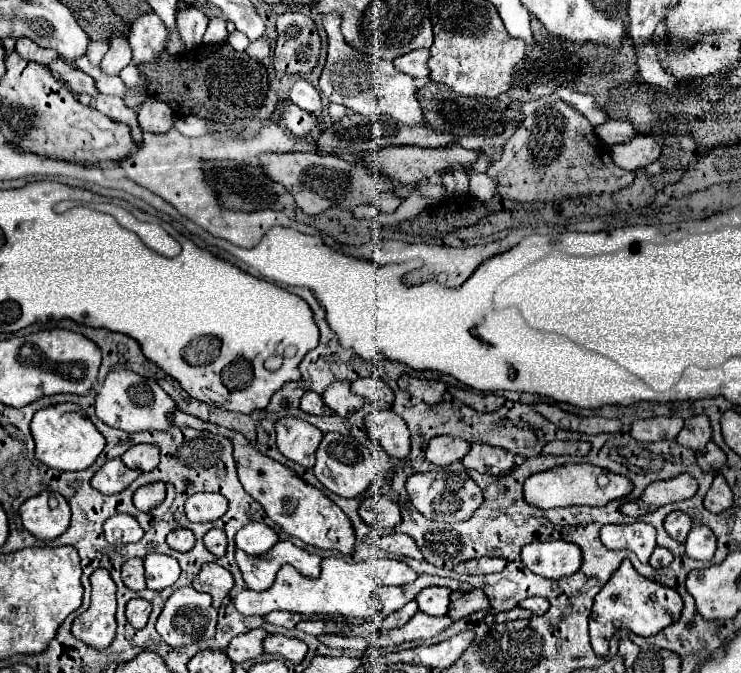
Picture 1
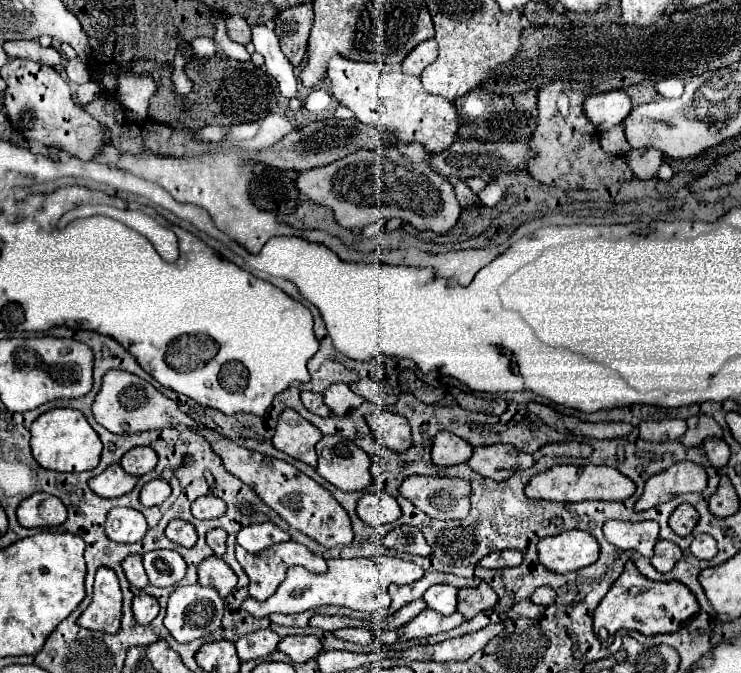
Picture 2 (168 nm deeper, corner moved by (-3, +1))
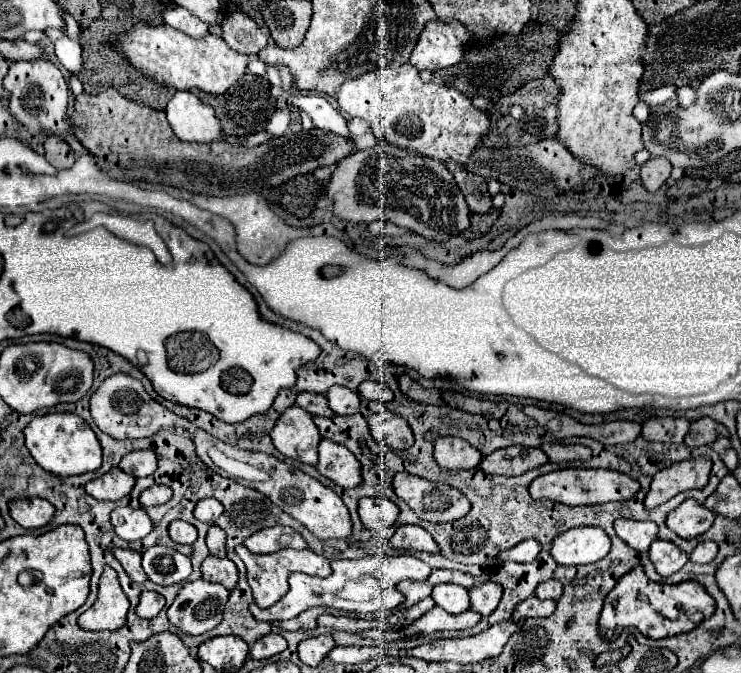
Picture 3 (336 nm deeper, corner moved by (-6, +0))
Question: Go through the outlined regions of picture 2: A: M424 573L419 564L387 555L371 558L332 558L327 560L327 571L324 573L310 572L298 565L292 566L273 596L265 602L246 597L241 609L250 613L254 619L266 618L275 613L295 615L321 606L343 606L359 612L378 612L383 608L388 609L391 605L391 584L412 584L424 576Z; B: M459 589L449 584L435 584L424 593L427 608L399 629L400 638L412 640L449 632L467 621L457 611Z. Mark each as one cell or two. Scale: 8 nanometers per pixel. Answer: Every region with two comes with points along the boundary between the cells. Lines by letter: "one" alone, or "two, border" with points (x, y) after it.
A: one
B: two, border (427, 607), (444, 615), (449, 615), (456, 611)

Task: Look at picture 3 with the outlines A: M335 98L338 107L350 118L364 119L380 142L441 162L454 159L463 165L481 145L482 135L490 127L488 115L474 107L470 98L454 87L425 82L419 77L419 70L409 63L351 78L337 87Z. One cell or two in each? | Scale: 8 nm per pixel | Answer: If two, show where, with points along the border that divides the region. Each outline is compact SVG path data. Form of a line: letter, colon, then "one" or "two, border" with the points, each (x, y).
A: one

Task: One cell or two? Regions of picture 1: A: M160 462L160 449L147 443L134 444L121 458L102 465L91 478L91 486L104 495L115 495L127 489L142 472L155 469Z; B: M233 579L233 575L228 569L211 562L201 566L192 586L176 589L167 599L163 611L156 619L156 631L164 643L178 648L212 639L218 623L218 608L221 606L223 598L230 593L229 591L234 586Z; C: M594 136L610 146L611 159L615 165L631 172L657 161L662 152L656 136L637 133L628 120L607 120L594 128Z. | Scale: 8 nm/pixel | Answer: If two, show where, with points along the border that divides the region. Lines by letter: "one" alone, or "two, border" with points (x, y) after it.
A: two, border (120, 458), (130, 468), (137, 468), (142, 471)
B: two, border (192, 587), (200, 592), (205, 592), (210, 597), (211, 603), (217, 608)
C: two, border (636, 132), (626, 142), (610, 146)

